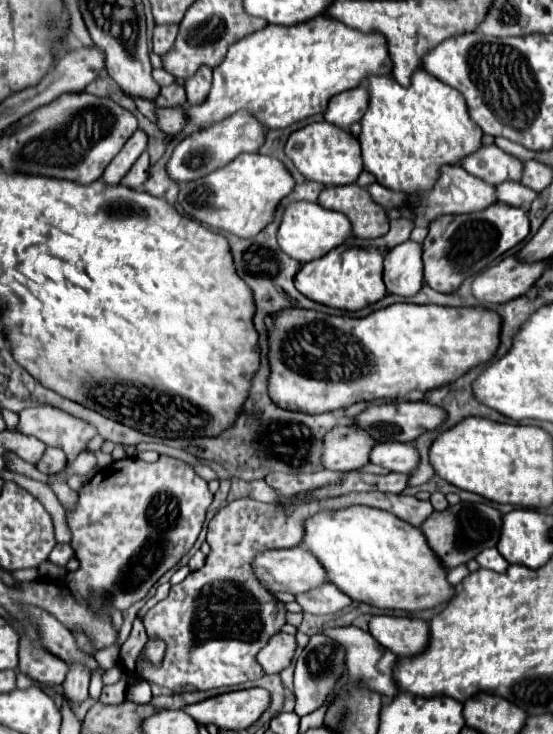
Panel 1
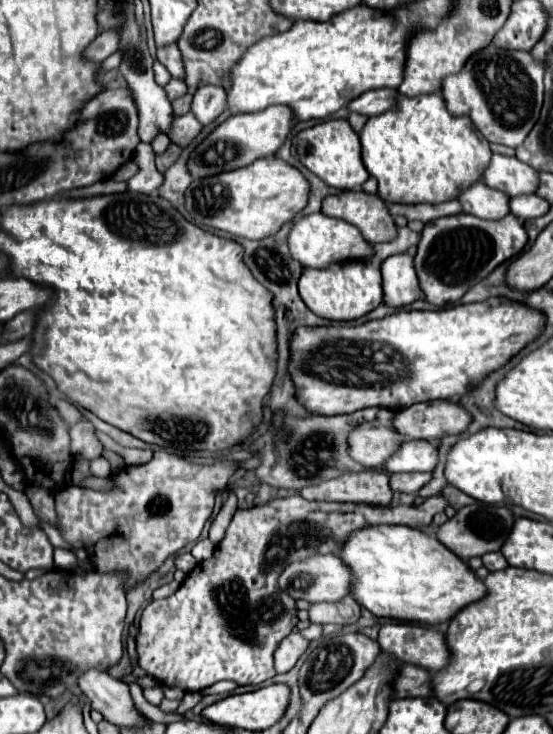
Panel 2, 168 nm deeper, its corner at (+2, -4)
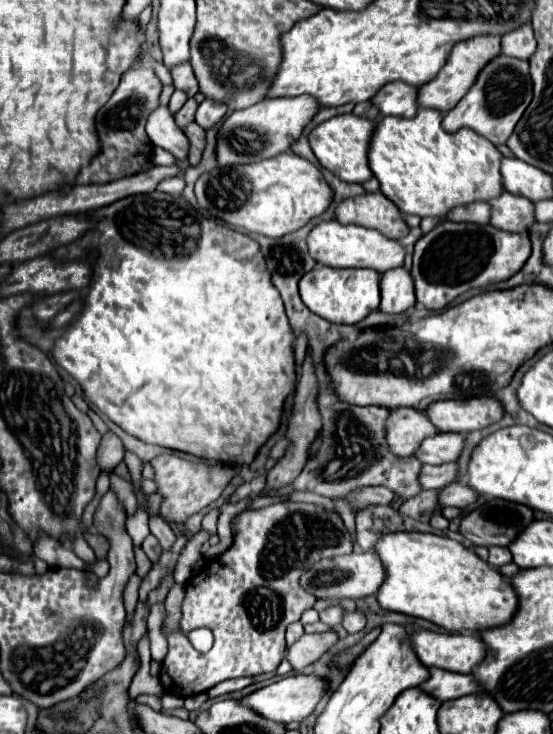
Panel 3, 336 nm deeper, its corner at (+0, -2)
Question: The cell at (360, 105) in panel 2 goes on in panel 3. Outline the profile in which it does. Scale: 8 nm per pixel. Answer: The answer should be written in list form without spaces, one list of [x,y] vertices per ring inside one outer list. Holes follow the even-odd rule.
[[[390,82],[386,84],[374,98],[372,104],[380,110],[382,116],[402,116],[412,118],[418,112],[416,88],[404,82]]]

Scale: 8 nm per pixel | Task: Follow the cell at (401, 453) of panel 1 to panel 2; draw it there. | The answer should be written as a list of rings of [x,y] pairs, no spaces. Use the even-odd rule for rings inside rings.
[[[404,440],[400,448],[386,460],[384,468],[394,472],[432,472],[438,462],[438,448],[426,440]]]

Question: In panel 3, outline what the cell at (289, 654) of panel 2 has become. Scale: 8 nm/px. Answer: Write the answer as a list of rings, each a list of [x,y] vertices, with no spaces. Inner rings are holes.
[[[328,630],[324,634],[304,634],[296,644],[288,648],[288,660],[294,670],[302,670],[316,662],[338,642],[338,634]]]

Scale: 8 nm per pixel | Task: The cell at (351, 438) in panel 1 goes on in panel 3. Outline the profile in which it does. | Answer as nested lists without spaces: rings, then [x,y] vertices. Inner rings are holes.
[[[396,408],[386,422],[388,446],[396,456],[412,456],[422,440],[434,434],[438,434],[436,428],[428,424],[428,416],[418,408]]]

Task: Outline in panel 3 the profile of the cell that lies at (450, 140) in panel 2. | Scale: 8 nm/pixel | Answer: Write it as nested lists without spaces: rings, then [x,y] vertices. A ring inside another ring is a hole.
[[[420,108],[410,120],[382,116],[376,124],[368,152],[370,168],[380,182],[380,192],[404,214],[446,218],[456,206],[488,202],[504,192],[500,176],[502,154],[498,148],[468,128],[462,128],[456,134],[446,134],[440,122],[442,112]]]

